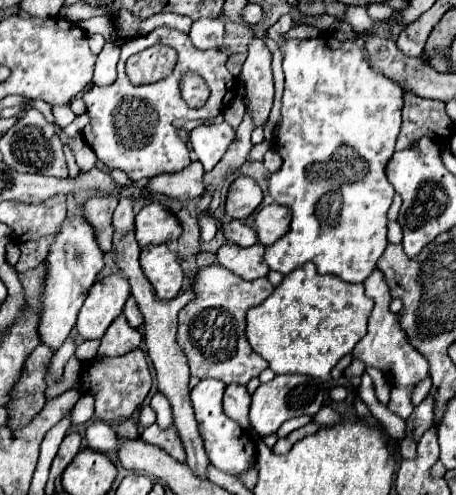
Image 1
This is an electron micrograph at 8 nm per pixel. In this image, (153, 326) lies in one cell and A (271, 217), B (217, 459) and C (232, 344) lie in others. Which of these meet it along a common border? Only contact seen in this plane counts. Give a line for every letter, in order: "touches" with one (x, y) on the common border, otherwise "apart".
A: apart
B: touches (198, 428)
C: touches (176, 328)

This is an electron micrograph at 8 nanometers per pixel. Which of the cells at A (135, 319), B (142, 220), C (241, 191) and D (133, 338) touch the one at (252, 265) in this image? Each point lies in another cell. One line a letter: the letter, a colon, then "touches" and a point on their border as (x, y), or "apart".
A: apart
B: apart
C: apart
D: apart

